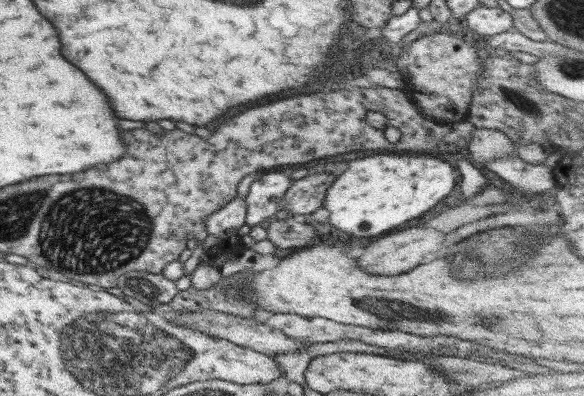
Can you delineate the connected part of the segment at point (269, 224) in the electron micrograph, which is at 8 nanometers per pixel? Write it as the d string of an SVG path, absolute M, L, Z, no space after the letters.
M291 217L276 220L272 219L263 224L266 229L266 239L280 249L298 249L312 245L318 237L313 224L305 221L304 224L292 220Z

